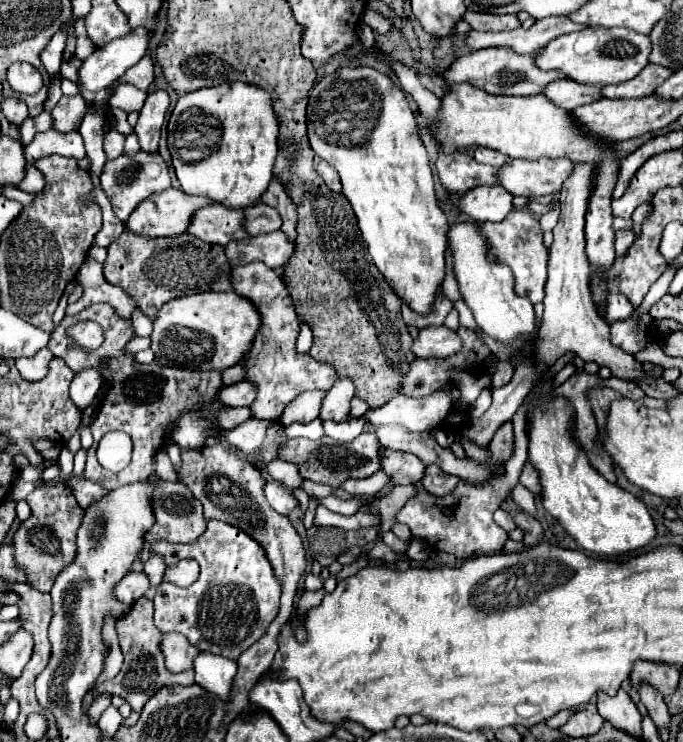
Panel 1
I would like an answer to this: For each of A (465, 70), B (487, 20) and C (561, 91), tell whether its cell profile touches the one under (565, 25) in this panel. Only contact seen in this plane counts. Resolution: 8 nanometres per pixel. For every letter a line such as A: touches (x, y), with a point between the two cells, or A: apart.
A: touches (505, 46)
B: touches (495, 31)
C: apart

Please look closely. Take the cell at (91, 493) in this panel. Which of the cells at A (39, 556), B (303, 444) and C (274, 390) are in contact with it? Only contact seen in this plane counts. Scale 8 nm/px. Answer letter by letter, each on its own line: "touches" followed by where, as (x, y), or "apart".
A: touches (74, 496)
B: apart
C: apart

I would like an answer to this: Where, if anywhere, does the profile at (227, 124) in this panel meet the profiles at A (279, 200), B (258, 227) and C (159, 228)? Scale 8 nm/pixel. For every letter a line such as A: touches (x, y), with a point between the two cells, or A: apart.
A: touches (267, 187)
B: touches (252, 204)
C: touches (195, 194)

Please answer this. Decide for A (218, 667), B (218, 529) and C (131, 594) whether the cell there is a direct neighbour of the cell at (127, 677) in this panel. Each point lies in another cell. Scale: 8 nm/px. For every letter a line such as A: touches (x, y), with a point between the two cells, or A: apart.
A: touches (193, 676)
B: touches (153, 618)
C: touches (136, 600)

